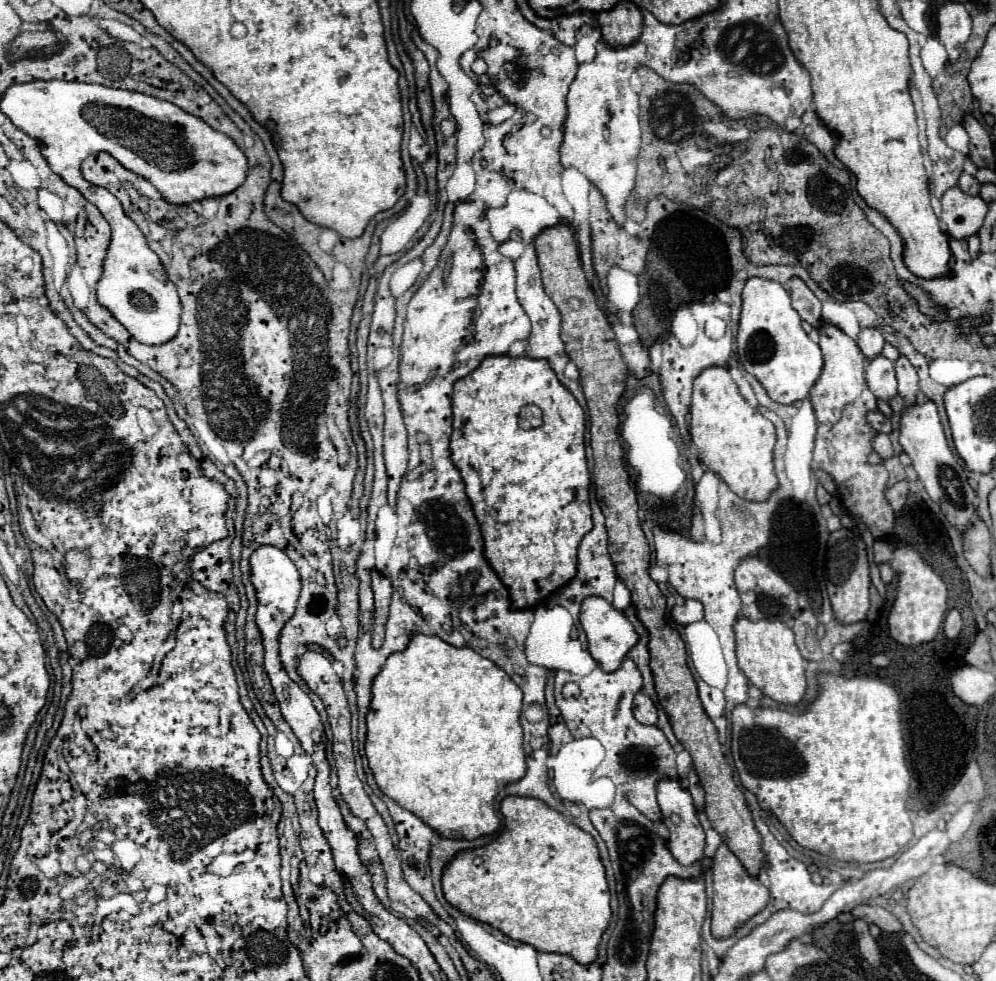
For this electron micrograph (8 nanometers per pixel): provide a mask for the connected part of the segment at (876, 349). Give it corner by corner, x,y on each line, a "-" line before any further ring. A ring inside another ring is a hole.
866,327
866,329
860,329
858,333
858,339
856,339
860,351
868,357
868,359
874,359
882,353
882,345
884,345
884,337
878,329
874,327

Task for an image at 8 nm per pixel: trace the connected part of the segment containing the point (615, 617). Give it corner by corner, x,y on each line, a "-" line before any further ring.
586,597
586,601
582,601
580,625
582,625
586,639
588,639
588,653
602,665
604,671
616,671
620,667
622,659
626,657
628,649
638,641
638,635
634,633
626,615
622,611
614,609
602,597

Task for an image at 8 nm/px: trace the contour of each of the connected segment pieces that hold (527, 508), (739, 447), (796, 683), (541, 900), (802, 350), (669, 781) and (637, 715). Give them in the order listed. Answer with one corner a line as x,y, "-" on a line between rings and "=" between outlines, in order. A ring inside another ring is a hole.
496,355
496,357
486,357
478,369
474,369
470,375
454,383
454,395
452,395
452,437
450,437
450,459
456,465
456,469
462,475
462,481
466,485
466,495
472,503
474,515
480,523
482,537
484,537
484,557
488,565
496,571
498,579
506,585
512,601
512,609
534,609
546,603
546,599
568,585
574,579
574,573
578,571
578,545
582,537
592,529
592,515
590,515
590,505
588,505
588,493
590,493
590,473
586,465
586,455
584,455
584,431
586,431
586,421
584,421
584,411
578,405
578,401
572,397
572,393
558,381
556,373
550,369
548,361
542,359
530,359
530,357
508,357
508,355
-
524,405
538,405
544,413
544,423
538,429
524,431
518,425
518,413
=
712,365
694,379
690,413
690,435
702,463
710,471
718,473
738,497
748,501
766,501
768,495
778,487
772,465
776,429
768,419
764,419
746,403
726,367
=
738,617
734,633
736,633
738,667
744,671
748,681
756,685
770,699
786,705
796,705
806,691
806,677
804,677
806,659
800,655
794,643
792,629
782,621
770,621
770,619
750,621
746,617
=
504,797
502,803
500,803
500,811
504,815
504,827
500,831
500,835
496,837
496,841
484,845
484,847
476,847
476,849
464,849
464,851
458,851
454,855
452,861
446,863
444,867
444,873
442,873
442,891
444,891
444,897
446,901
460,909
464,915
476,919
476,921
482,921
482,923
488,923
496,929
500,929
504,935
508,935
510,939
516,939
516,941
522,941
522,943
528,943
532,947
536,947
538,951
550,951
550,953
568,953
572,955
578,963
592,963
596,959
596,947
600,943
600,937
602,933
606,931
608,927
608,921
612,917
612,911
610,911
610,891
608,891
608,883
606,883
606,875
604,875
604,865
600,863
600,857
598,857
598,847
592,839
590,833
582,831
580,827
576,827
572,821
566,821
562,813
558,813
556,809
550,809
544,801
538,801
534,797
=
758,277
746,281
736,339
740,363
762,383
772,401
788,405
808,397
810,387
820,377
824,361
818,343
810,341
804,333
802,319
792,309
790,295
780,283
=
664,777
664,779
658,781
658,795
656,795
656,799
658,799
658,805
660,805
660,813
662,813
662,823
670,831
670,837
666,841
668,851
672,853
672,857
680,865
698,863
702,859
702,851
704,851
704,829
702,829
702,825
700,825
700,821
696,817
692,795
680,783
680,779
=
636,693
636,697
634,697
634,719
644,725
654,725
658,719
652,699
644,693

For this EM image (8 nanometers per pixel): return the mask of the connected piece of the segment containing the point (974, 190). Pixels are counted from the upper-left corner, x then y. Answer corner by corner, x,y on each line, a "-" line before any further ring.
962,173
962,175
960,175
958,187
960,187
964,193
968,193
968,195
978,195
978,191
980,191
980,183
978,183
972,175
968,175
968,173

